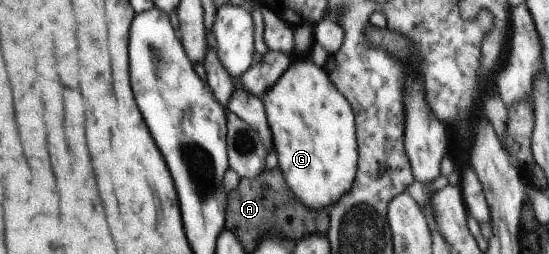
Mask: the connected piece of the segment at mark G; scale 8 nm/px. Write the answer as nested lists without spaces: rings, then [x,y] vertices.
[[[300,56],[262,99],[278,155],[278,167],[291,191],[311,209],[321,209],[347,193],[357,173],[356,119],[348,99],[330,80],[328,69]]]

